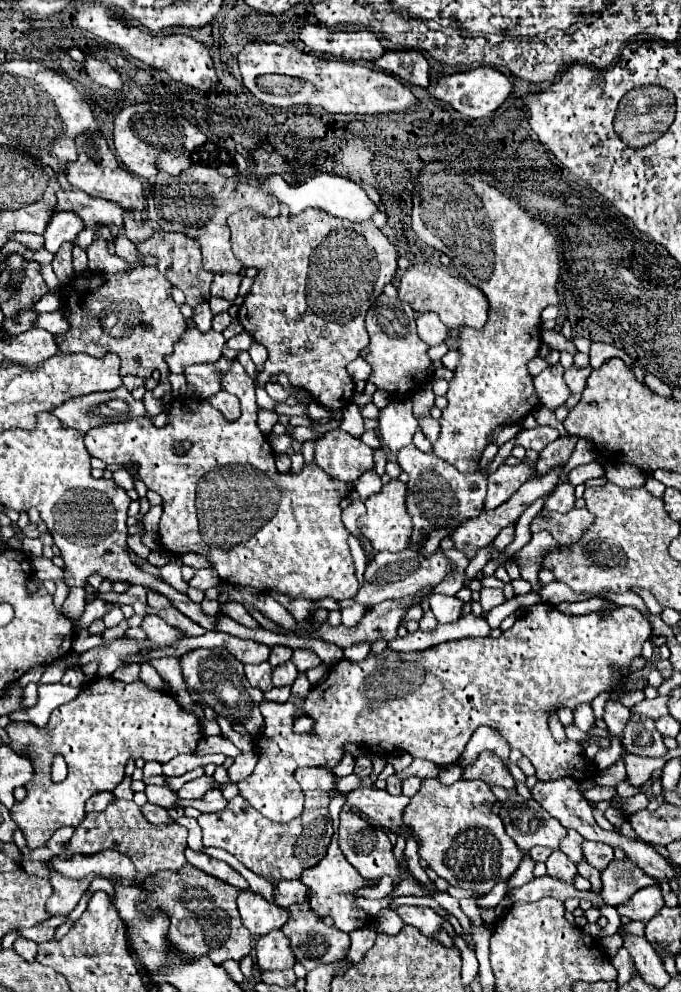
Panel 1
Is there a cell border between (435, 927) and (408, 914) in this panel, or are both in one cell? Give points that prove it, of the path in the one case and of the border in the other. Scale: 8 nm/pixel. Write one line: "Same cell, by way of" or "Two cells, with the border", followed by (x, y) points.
Same cell, by way of (422, 919)

